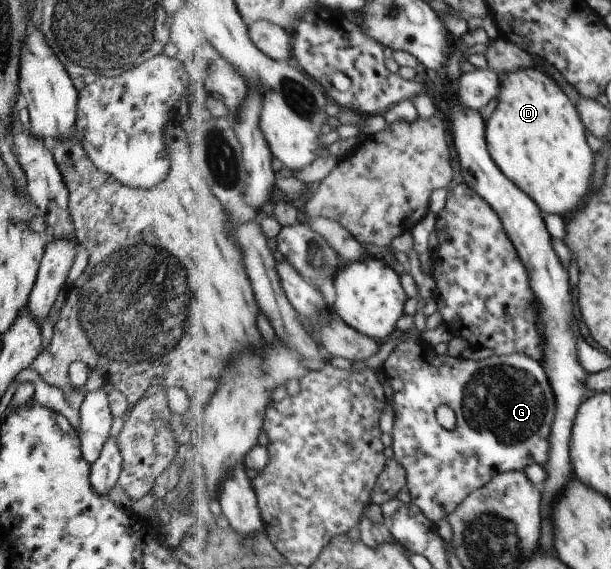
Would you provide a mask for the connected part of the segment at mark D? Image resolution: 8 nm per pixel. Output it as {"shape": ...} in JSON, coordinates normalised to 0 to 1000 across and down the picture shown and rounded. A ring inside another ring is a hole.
{"shape":[[[848,121],[828,128],[820,139],[815,188],[797,213],[795,248],[809,286],[828,304],[890,376],[910,376],[931,383],[949,355],[964,346],[969,304],[972,304],[972,265],[962,255],[962,228],[951,209],[951,199],[933,170],[920,160],[910,139],[887,128],[882,121]]]}

